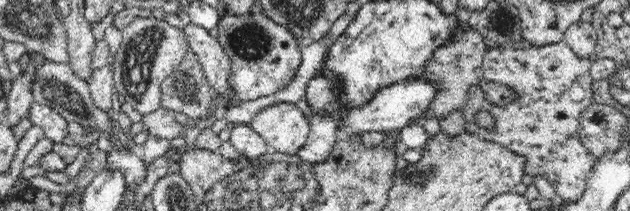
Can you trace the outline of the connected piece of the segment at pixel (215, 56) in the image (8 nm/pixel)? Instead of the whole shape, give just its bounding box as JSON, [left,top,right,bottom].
[181,23,238,105]

